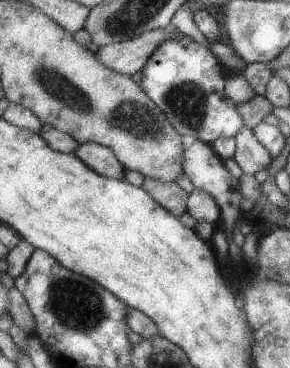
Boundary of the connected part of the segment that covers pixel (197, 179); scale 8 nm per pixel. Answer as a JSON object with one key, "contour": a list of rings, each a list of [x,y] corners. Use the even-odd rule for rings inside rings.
{"contour":[[[184,137],[181,145],[181,169],[182,173],[191,181],[193,188],[209,193],[209,196],[213,197],[213,201],[217,203],[221,218],[218,225],[231,229],[241,211],[239,201],[242,196],[239,191],[239,181],[229,175],[223,161],[213,152],[210,145],[195,138]]]}

